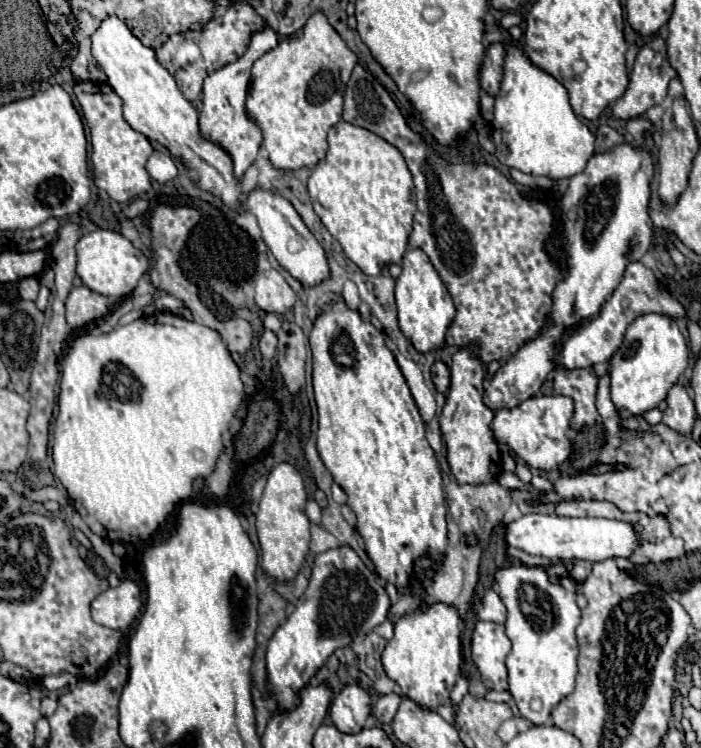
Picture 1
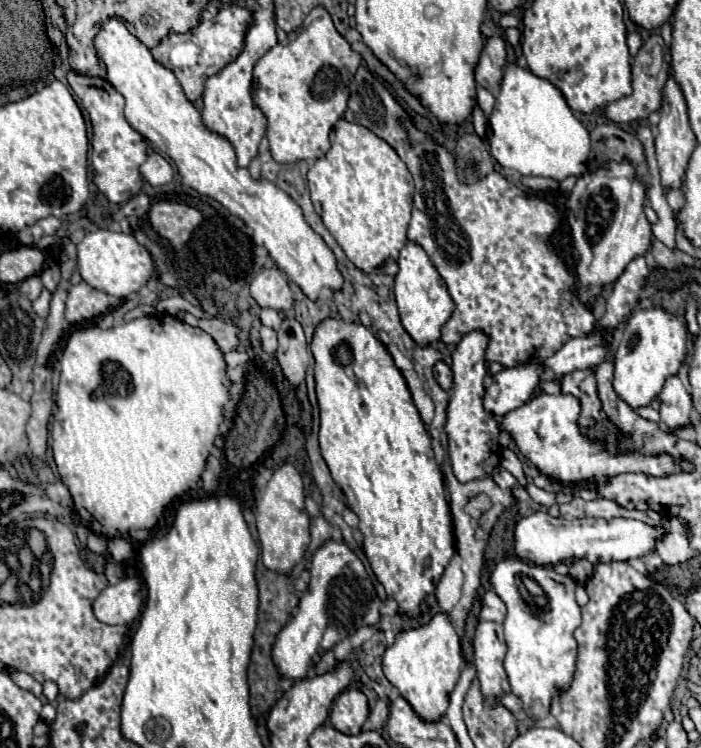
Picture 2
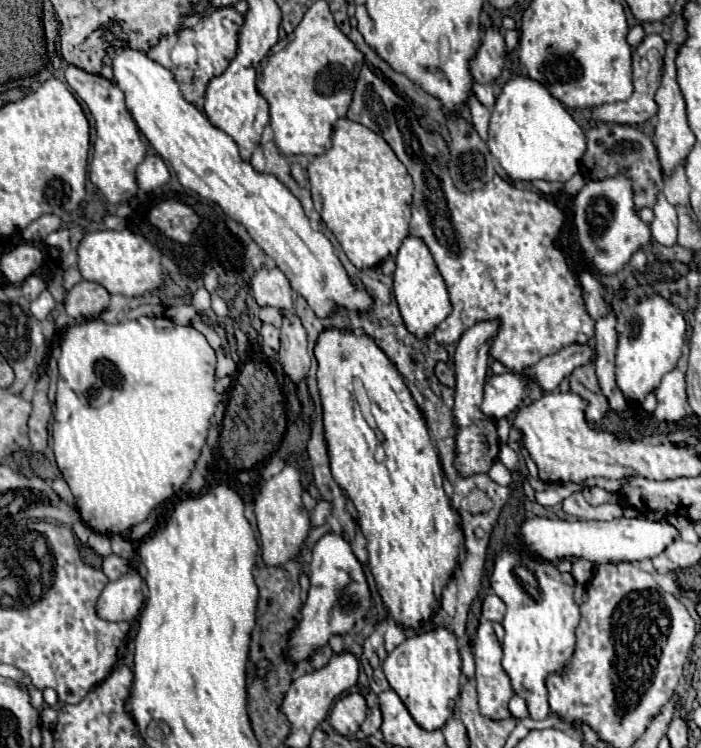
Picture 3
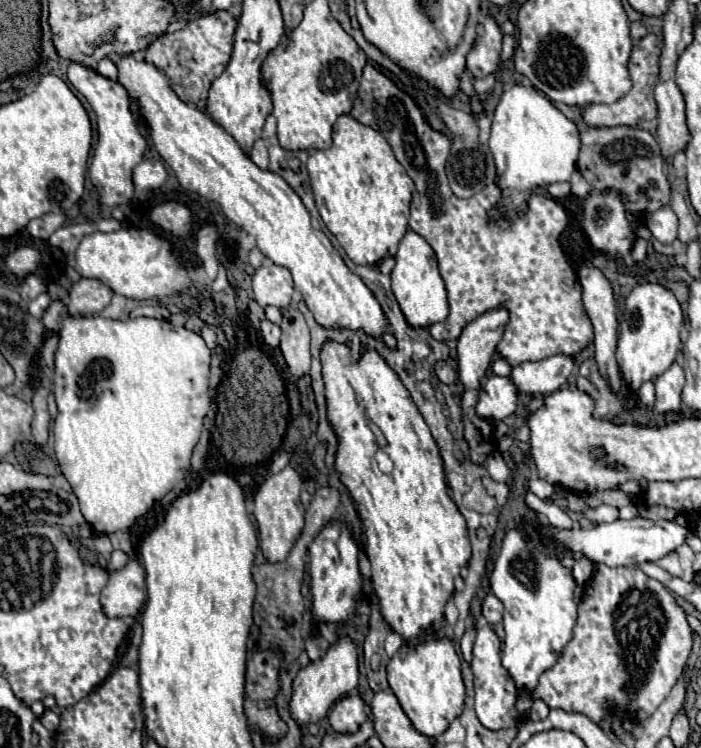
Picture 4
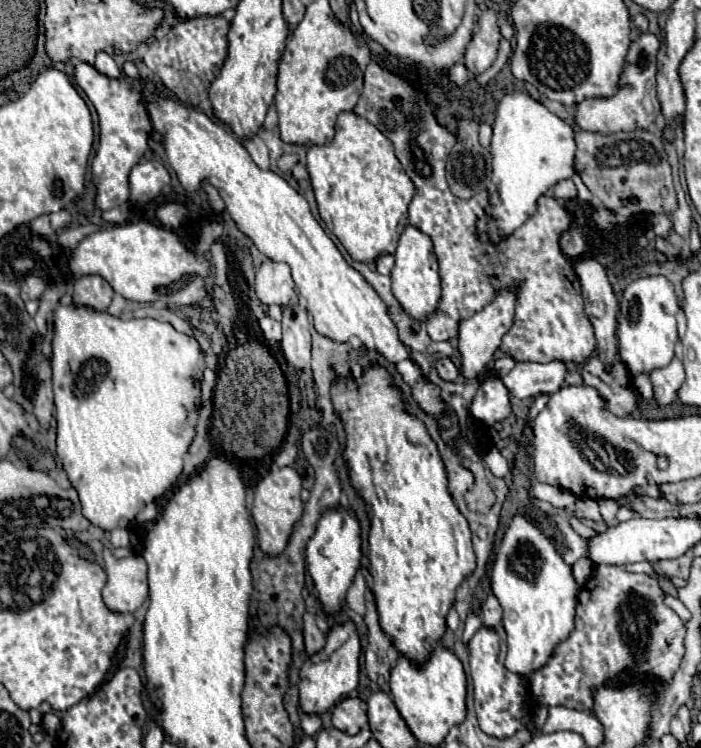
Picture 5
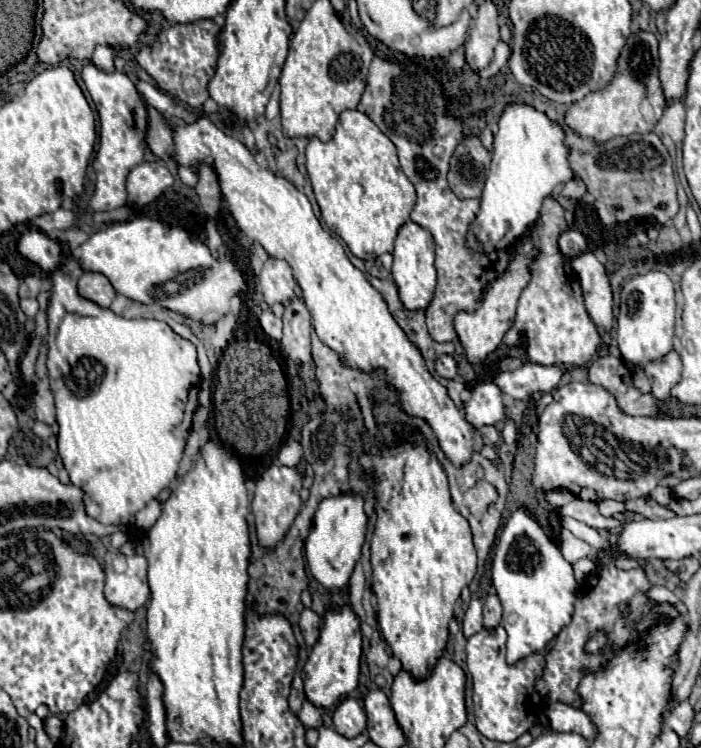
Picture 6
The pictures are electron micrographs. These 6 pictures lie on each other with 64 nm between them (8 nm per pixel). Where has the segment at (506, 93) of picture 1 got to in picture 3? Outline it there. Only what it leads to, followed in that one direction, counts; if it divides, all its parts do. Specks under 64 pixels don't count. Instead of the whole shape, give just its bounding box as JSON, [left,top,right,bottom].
[488,76,586,182]

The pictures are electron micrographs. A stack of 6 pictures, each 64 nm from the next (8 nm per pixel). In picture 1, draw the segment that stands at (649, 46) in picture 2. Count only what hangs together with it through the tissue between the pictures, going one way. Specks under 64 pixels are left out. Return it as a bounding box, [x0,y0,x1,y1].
[612,36,676,120]

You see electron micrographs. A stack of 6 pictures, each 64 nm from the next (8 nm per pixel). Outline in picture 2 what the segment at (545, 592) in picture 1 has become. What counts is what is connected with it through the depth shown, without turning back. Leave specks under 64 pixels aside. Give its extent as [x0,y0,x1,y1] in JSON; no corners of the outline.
[492,558,580,720]

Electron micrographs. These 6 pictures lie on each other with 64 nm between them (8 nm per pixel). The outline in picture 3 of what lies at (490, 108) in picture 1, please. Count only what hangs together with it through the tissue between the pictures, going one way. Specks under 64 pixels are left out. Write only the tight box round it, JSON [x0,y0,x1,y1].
[474,84,494,108]

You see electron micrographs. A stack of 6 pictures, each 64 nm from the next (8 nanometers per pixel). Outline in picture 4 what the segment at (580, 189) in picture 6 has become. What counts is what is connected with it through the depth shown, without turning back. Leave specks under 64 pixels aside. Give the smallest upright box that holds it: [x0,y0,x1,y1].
[544,182,570,198]

